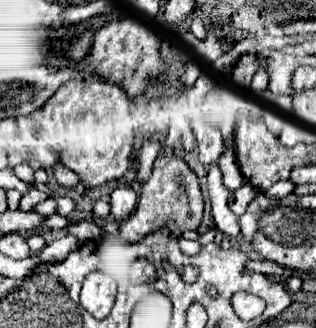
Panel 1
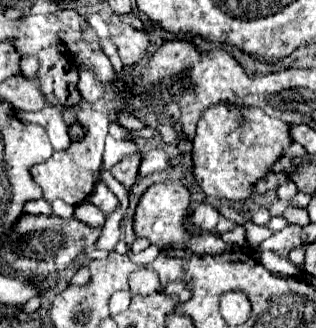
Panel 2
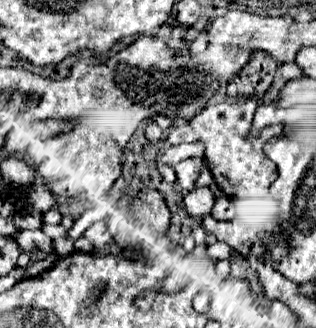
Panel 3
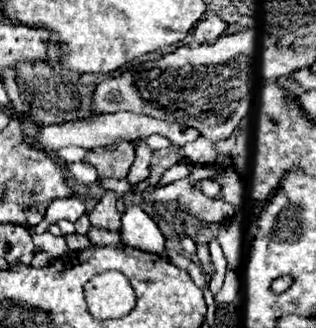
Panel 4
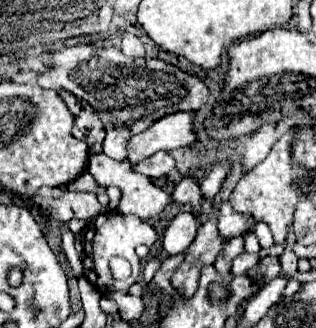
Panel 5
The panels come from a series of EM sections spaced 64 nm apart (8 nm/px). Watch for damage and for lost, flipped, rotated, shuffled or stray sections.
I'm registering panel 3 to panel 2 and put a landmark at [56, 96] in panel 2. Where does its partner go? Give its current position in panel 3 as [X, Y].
[254, 93]

